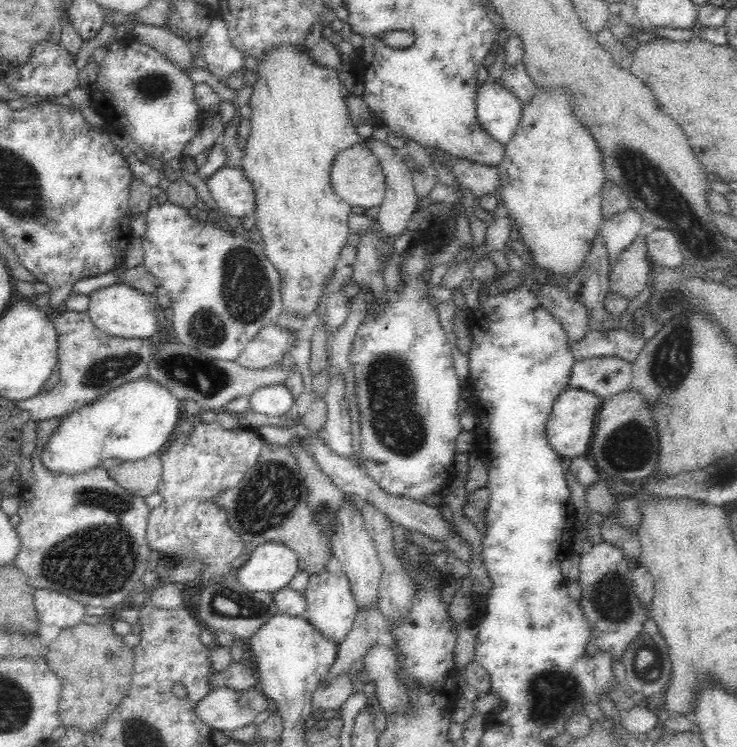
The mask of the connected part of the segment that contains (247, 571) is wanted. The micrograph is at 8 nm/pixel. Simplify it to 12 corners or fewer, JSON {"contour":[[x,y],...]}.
{"contour":[[260,544],[237,569],[250,592],[288,587],[298,570],[292,549]]}

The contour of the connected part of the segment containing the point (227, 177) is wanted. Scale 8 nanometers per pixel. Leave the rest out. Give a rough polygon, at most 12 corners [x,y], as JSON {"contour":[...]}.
{"contour":[[242,167],[205,179],[218,213],[255,212],[255,193]]}

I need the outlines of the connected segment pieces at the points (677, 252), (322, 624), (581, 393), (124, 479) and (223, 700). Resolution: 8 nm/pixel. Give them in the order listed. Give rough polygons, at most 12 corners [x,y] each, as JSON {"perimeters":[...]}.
{"perimeters":[[[655,229],[647,256],[662,267],[684,262],[676,235]],[[309,577],[305,619],[338,646],[357,613],[348,578]],[[568,386],[546,423],[559,455],[587,454],[601,397]],[[158,454],[134,462],[106,462],[120,487],[142,498],[163,474]],[[220,687],[193,710],[212,731],[252,724],[276,702]]]}

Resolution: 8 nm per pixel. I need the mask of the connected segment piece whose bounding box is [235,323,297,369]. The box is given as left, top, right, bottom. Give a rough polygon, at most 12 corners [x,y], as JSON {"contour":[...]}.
{"contour":[[271,323],[258,332],[235,361],[261,369],[294,344],[290,329]]}

